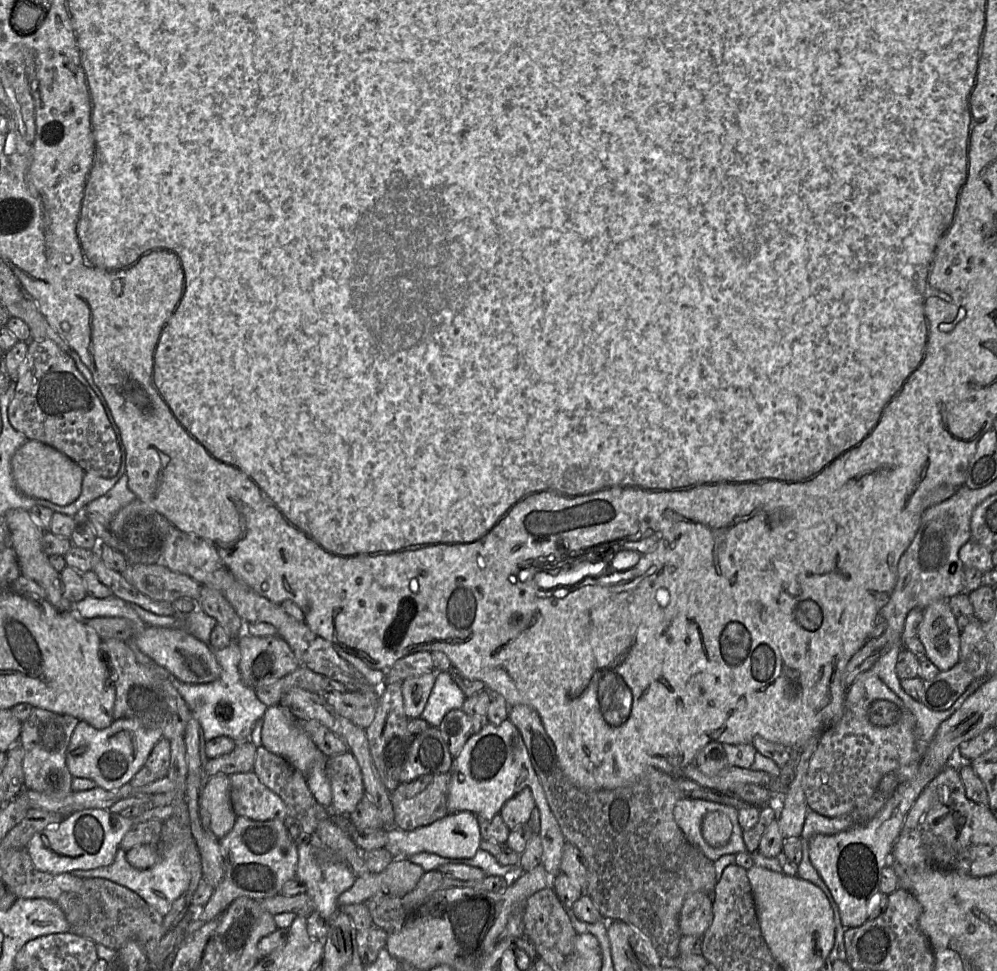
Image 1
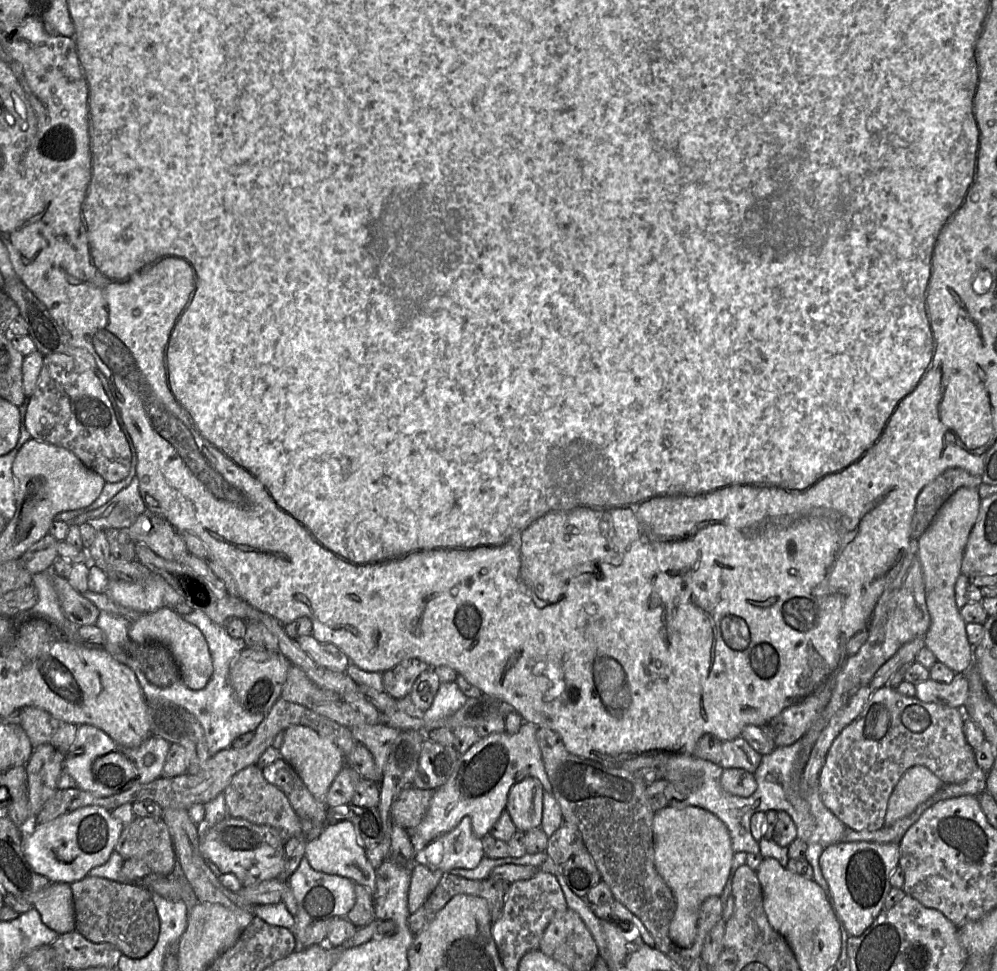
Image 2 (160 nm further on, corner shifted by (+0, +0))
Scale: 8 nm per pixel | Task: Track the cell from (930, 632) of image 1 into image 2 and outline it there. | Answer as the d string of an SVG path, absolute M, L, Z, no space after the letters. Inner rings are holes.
M962 487L956 490L942 505L932 523L917 540L922 567L926 604L930 614L930 626L926 631L925 647L955 673L967 673L972 667L972 651L966 633L966 622L955 601L955 583L961 574L964 550L969 534L977 521L981 498L978 488Z

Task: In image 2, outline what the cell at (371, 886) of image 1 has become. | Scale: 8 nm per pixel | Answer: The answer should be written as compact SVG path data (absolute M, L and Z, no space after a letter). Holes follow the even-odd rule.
M415 863L410 869L408 909L410 914L423 905L440 881L443 872Z

